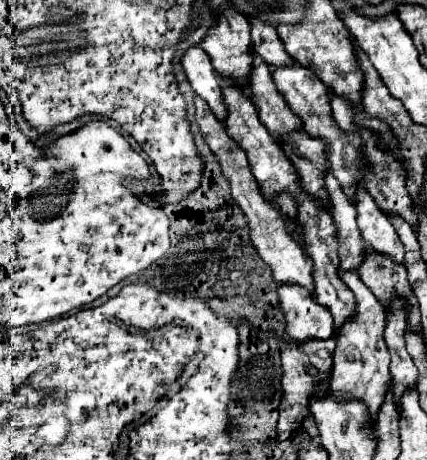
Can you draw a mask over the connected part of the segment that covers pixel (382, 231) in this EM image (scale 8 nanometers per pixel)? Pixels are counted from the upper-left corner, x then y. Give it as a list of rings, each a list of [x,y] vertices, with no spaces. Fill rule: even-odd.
[[[358,187],[356,211],[362,239],[370,245],[370,249],[390,257],[398,265],[404,265],[404,245],[400,245],[396,229],[392,227],[388,217],[384,217],[384,213],[376,209],[376,203],[364,187]]]

